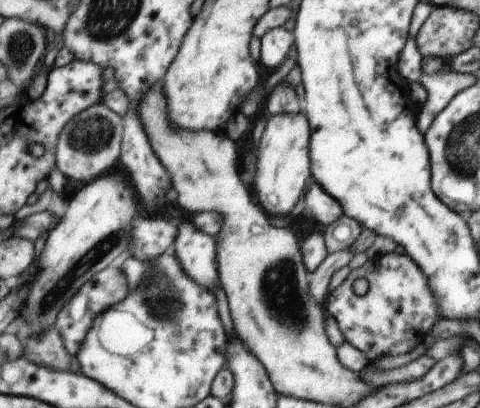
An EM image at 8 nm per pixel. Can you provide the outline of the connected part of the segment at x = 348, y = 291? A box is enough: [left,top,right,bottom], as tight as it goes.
[326,253,439,363]

